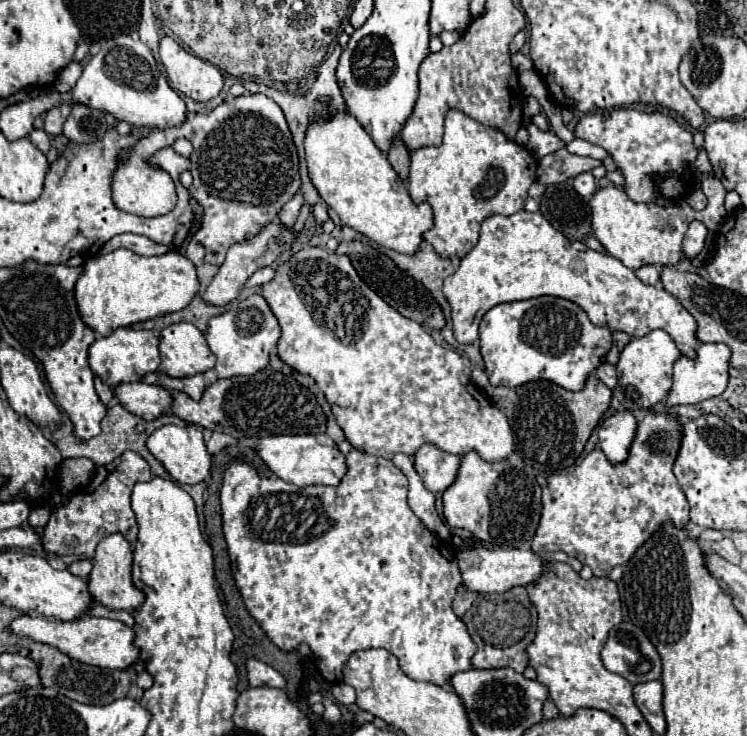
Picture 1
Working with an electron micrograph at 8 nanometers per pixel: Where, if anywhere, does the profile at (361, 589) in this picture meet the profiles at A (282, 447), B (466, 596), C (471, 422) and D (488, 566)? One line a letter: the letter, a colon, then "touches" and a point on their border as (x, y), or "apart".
A: touches (315, 484)
B: touches (452, 603)
C: touches (373, 455)
D: touches (458, 568)

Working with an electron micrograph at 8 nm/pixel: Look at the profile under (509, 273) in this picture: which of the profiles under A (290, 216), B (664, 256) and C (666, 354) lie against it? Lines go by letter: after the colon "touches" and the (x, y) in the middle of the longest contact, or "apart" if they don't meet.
A: apart
B: touches (619, 260)
C: touches (665, 332)

